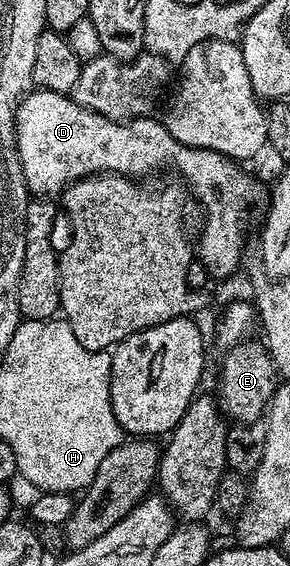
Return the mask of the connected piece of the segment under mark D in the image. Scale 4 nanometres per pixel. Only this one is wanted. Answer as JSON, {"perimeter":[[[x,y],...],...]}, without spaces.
{"perimeter":[[[41,89],[31,90],[19,102],[16,134],[26,190],[34,197],[53,196],[77,179],[86,179],[89,175],[113,173],[146,177],[174,163],[193,198],[195,195],[206,210],[202,236],[196,239],[197,258],[215,280],[226,279],[237,269],[242,259],[242,242],[246,239],[242,232],[242,226],[246,223],[246,210],[250,203],[257,201],[258,187],[248,172],[238,168],[241,166],[234,159],[220,152],[209,151],[208,148],[178,143],[157,118],[118,122],[82,107],[70,95]]]}

